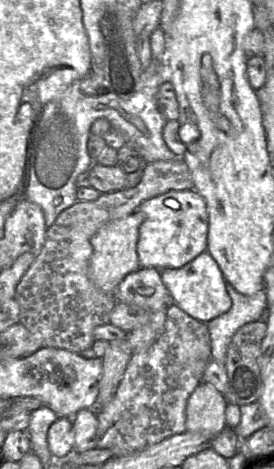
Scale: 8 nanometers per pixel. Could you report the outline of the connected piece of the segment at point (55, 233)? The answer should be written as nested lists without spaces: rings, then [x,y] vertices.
[[[183,158],[170,161],[146,162],[141,181],[131,189],[101,194],[95,201],[77,202],[65,209],[56,221],[46,231],[46,239],[40,254],[31,264],[16,288],[16,297],[20,307],[20,323],[35,337],[40,337],[43,347],[58,348],[80,354],[92,347],[95,339],[93,330],[96,327],[109,324],[110,314],[118,302],[117,293],[100,290],[88,275],[90,257],[92,255],[91,238],[104,224],[124,218],[149,199],[170,191],[193,190],[194,182],[188,165]]]

